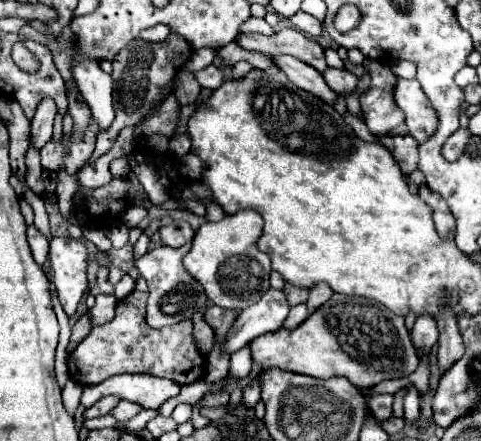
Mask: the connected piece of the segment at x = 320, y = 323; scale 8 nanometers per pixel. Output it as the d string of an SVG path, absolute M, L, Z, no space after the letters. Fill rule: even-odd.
M334 293L328 303L294 331L278 329L256 337L252 341L252 359L260 363L262 369L278 367L318 379L346 377L360 391L366 391L380 381L414 373L418 367L418 357L404 327L404 317L394 315L388 307L372 299L340 293Z

